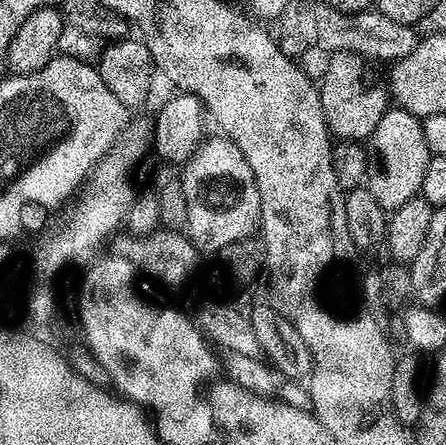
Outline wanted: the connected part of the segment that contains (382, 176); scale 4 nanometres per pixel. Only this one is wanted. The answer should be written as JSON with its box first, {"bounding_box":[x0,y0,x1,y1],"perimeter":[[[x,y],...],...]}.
{"bounding_box":[366,107,430,210],"perimeter":[[[399,107],[385,108],[382,119],[378,119],[374,131],[366,139],[366,152],[366,186],[383,210],[402,207],[402,203],[419,194],[430,156],[421,118]]]}

